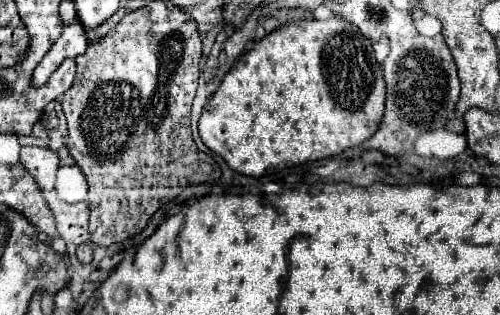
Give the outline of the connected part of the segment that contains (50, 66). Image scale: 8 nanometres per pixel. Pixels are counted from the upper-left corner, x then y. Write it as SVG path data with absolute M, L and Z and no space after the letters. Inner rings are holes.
M73 21L73 23L65 25L57 43L49 49L49 53L43 57L43 61L33 69L31 85L41 87L51 77L51 73L59 67L59 63L63 59L77 57L85 49L87 49L87 39L85 39L85 29L83 29L81 21Z

